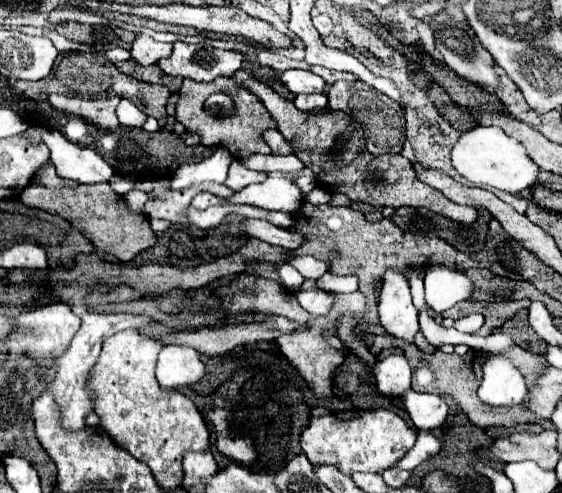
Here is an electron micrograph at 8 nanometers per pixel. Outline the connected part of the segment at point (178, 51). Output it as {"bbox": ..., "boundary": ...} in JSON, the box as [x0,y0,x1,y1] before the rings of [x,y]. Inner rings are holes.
{"bbox":[159,43,243,81],"boundary":[[[173,43],[173,53],[159,61],[159,67],[173,77],[185,77],[195,81],[213,81],[215,77],[231,77],[241,69],[243,55],[239,51],[215,49],[209,45]]]}

